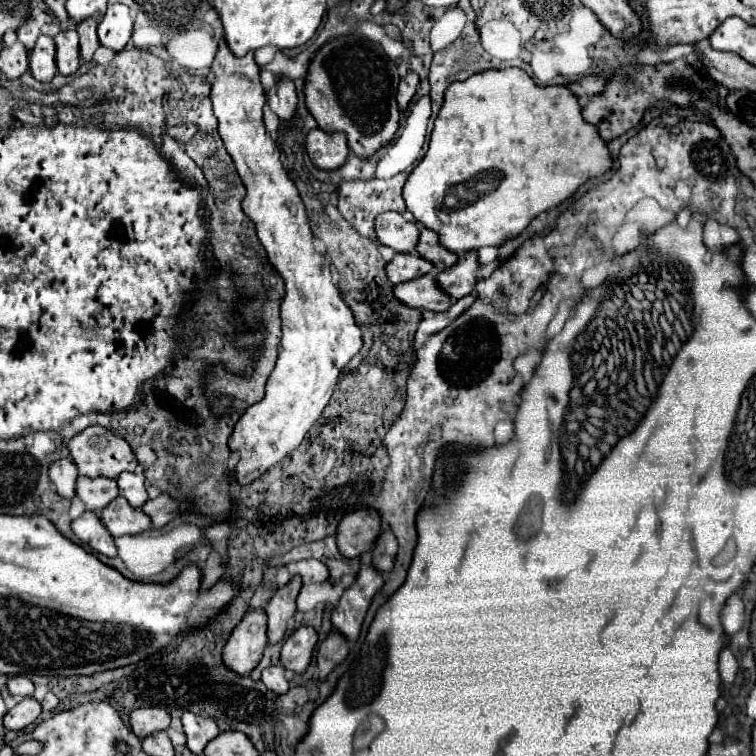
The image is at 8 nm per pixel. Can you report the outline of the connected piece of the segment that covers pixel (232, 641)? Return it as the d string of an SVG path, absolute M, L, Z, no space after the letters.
M262 609L248 611L228 639L222 651L222 663L234 673L248 677L260 663L266 643L266 613Z

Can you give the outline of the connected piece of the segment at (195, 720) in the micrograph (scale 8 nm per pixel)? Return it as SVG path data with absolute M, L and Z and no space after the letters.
M184 713L182 725L184 725L186 737L188 737L186 745L196 755L200 755L204 751L208 741L212 741L214 737L220 735L220 729L212 717L200 717L194 713Z

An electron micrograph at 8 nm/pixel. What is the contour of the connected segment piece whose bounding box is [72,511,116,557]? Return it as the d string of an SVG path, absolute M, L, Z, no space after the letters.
M84 511L78 519L72 521L72 531L76 533L78 539L86 541L98 553L102 553L106 557L116 557L114 537L108 533L108 529L104 527L98 513Z

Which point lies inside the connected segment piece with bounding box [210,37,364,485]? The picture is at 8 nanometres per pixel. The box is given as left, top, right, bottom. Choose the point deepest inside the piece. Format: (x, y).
(319, 336)

